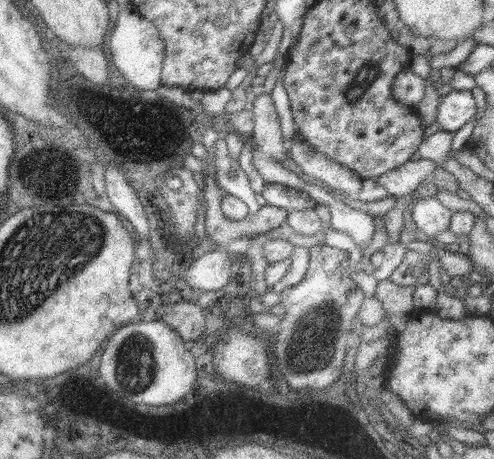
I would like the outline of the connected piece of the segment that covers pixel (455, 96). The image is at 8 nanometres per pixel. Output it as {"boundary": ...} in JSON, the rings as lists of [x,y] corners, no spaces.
{"boundary":[[[455,91],[441,97],[436,113],[439,129],[457,132],[474,119],[477,106],[472,92]]]}

